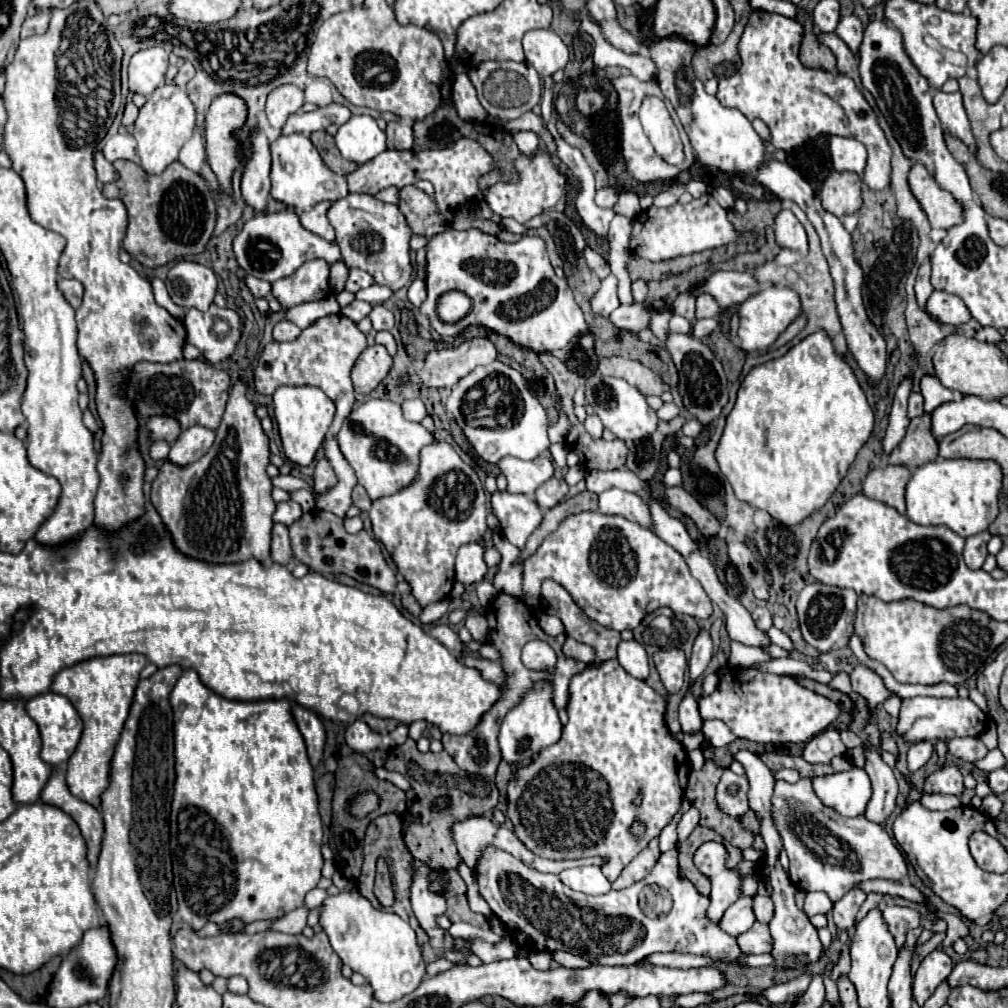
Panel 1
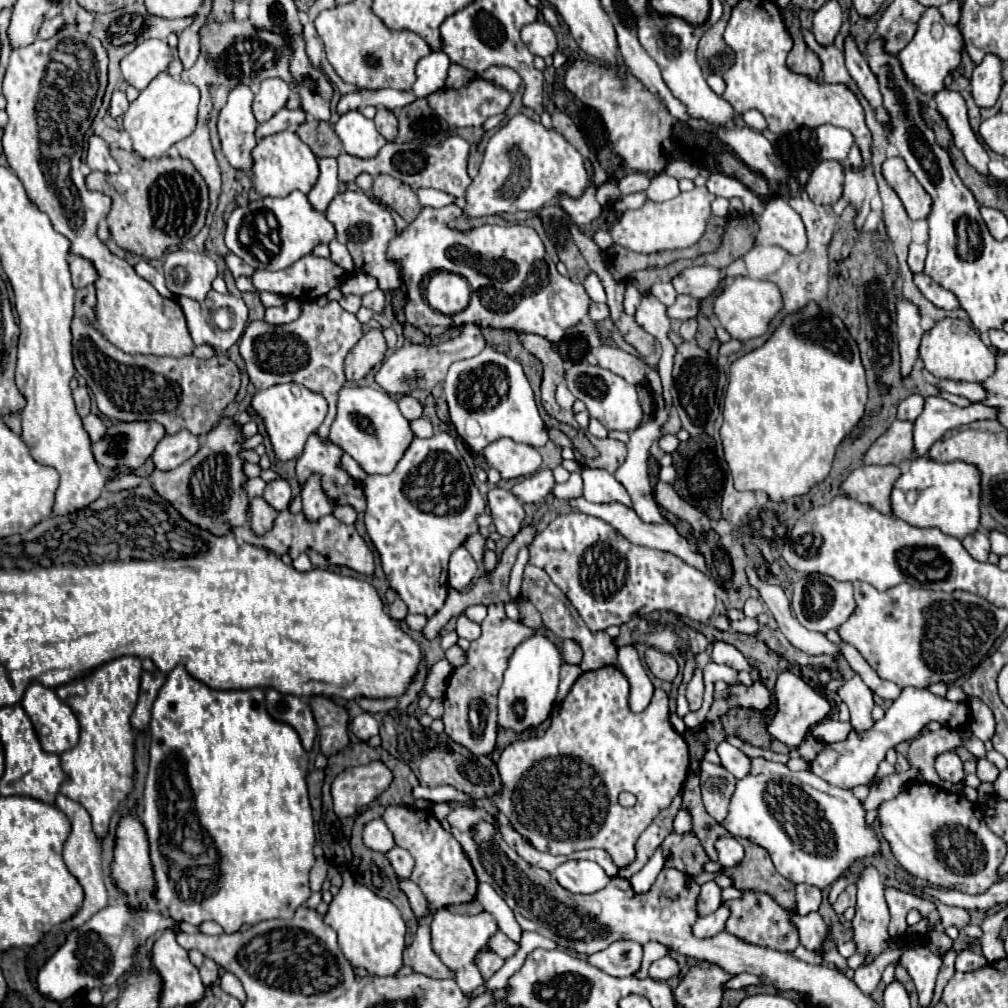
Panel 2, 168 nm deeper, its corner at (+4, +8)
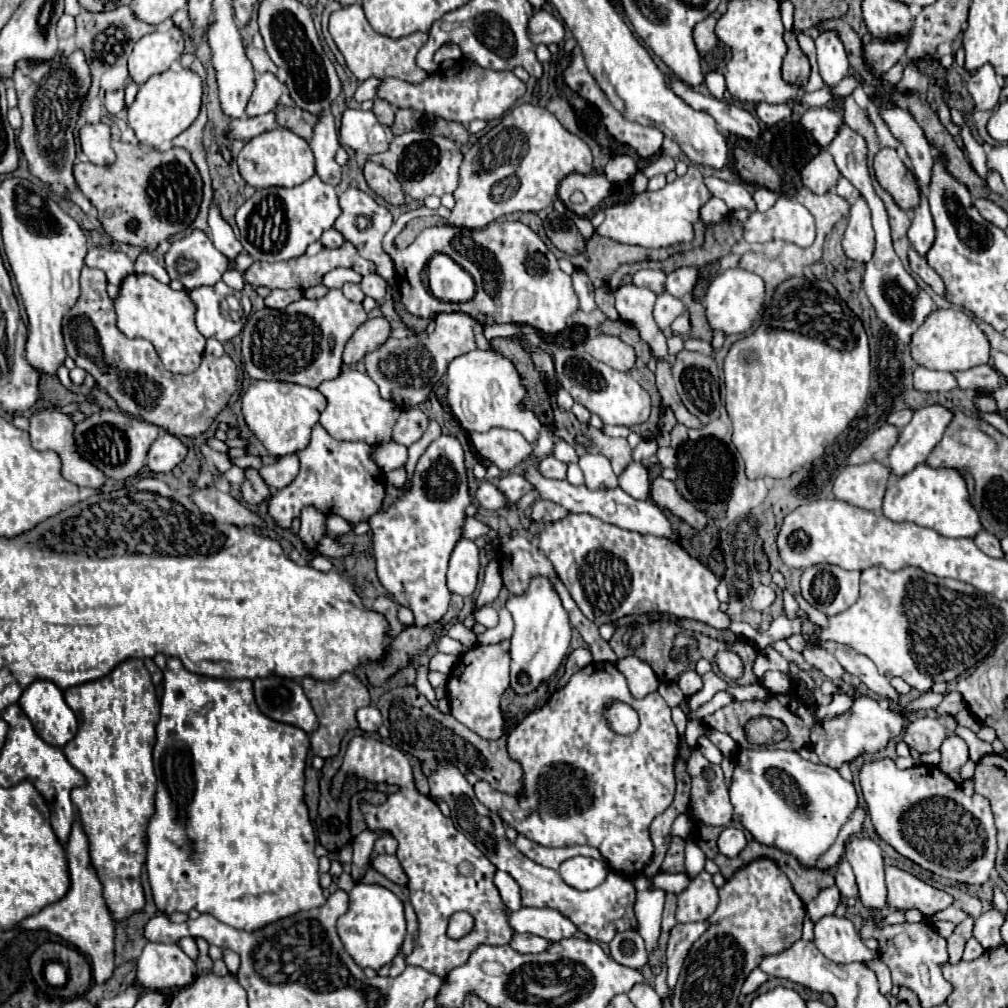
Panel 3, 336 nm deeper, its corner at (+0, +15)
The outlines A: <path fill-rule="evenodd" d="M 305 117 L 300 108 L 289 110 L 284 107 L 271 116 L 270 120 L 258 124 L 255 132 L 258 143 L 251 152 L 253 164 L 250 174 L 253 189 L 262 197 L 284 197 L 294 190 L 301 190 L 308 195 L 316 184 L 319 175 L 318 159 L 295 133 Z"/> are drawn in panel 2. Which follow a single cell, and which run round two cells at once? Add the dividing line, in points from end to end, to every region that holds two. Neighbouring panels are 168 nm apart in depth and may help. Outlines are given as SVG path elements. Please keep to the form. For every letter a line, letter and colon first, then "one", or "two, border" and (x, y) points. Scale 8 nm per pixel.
A: two, border (294, 132), (286, 129), (258, 139)

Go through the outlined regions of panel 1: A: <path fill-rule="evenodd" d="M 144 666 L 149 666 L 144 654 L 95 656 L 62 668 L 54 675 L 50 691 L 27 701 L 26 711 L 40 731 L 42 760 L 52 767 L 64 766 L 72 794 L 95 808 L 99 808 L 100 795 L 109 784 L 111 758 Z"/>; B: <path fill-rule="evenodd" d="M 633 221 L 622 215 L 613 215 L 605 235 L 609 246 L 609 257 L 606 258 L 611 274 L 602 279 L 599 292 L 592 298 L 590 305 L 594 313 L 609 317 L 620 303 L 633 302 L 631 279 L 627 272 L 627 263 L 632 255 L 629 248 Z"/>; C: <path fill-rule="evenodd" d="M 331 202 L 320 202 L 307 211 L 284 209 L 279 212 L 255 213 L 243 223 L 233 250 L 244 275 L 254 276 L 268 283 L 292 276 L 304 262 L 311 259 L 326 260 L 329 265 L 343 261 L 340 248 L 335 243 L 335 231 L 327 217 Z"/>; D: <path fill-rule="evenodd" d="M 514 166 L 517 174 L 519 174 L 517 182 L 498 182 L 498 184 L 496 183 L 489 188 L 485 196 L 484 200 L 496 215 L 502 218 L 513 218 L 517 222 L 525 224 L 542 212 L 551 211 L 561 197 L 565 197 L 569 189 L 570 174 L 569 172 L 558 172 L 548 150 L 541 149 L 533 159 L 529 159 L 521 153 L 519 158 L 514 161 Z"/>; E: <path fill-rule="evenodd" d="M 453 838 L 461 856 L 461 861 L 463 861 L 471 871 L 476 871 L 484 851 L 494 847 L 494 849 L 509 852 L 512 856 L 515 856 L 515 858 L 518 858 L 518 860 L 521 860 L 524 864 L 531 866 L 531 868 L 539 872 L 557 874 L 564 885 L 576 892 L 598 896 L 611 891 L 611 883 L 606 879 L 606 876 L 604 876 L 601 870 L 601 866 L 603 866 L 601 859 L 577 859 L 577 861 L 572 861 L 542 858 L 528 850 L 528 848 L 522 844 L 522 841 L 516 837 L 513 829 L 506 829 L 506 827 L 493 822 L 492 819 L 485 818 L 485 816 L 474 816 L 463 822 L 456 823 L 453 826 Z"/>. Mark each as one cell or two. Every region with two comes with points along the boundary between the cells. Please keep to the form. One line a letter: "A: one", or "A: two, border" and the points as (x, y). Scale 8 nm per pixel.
A: two, border (50, 691), (64, 695), (76, 710), (82, 722), (79, 740), (64, 766)
B: two, border (611, 272), (617, 279), (616, 292), (621, 302)
C: two, border (298, 212), (299, 222), (304, 227), (328, 242), (334, 243)
D: one
E: two, border (600, 867), (596, 864), (584, 864), (562, 869), (557, 874)

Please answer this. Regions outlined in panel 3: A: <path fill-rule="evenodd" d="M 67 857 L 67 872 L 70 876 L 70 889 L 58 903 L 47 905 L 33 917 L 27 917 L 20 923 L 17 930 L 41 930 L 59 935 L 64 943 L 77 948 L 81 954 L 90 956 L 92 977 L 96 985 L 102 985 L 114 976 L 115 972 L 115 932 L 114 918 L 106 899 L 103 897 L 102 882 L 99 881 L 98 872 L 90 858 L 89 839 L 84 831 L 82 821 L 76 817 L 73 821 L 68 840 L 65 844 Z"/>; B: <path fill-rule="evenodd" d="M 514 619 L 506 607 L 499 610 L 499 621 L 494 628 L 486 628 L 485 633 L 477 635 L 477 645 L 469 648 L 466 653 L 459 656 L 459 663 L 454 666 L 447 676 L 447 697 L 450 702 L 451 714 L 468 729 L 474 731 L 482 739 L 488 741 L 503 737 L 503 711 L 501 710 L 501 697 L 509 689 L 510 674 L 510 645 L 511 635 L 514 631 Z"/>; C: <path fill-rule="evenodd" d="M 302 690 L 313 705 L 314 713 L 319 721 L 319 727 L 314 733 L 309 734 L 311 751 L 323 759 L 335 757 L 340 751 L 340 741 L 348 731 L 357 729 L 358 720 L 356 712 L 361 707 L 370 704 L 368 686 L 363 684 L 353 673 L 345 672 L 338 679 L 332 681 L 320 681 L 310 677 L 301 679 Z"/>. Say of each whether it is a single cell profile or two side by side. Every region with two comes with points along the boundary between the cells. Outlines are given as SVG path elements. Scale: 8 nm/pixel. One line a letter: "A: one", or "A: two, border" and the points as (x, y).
A: one
B: two, border (509, 639), (503, 638), (491, 643), (477, 644)
C: one

